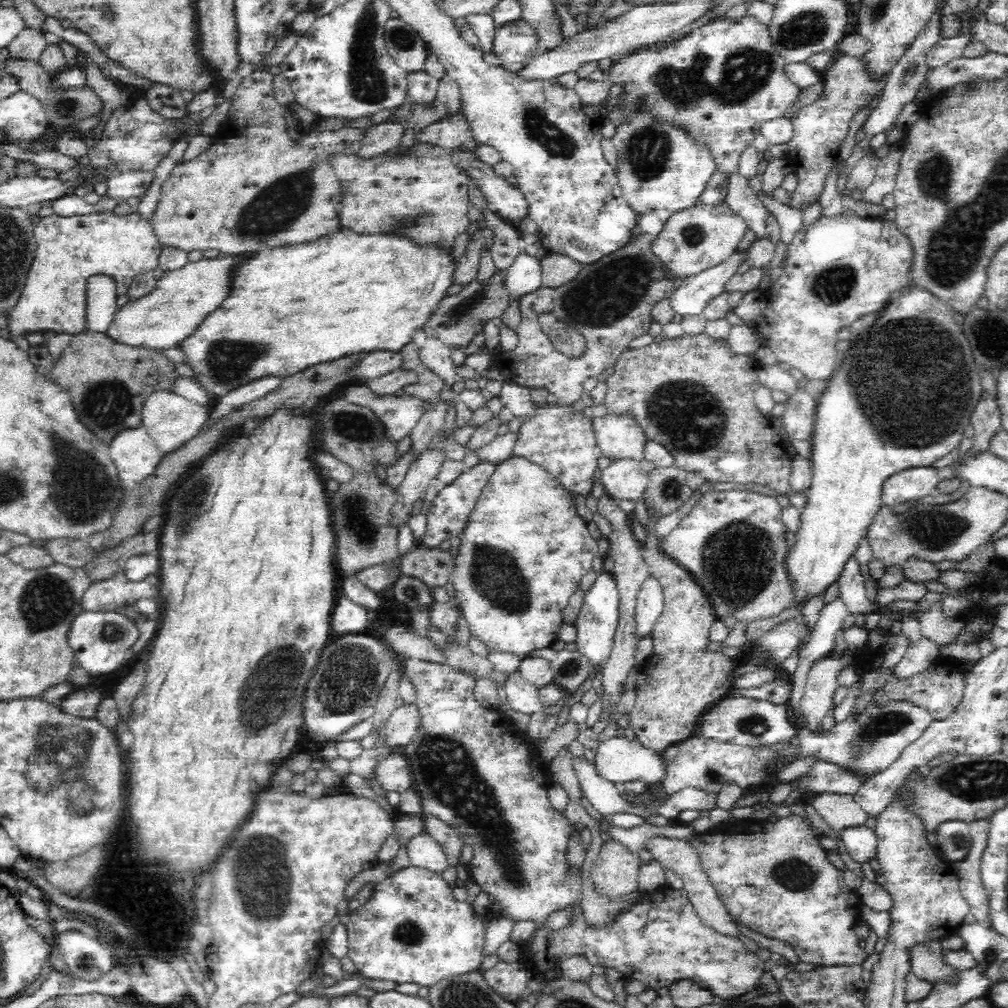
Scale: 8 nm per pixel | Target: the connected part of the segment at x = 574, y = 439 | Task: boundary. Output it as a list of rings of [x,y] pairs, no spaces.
[[[503,382],[498,394],[502,404],[514,414],[514,417],[527,418],[520,428],[520,436],[512,455],[527,458],[547,472],[571,493],[587,497],[592,492],[593,474],[598,469],[597,460],[602,456],[596,446],[592,430],[592,419],[582,412],[573,412],[571,407],[558,406],[556,403],[544,404],[535,410],[531,394],[527,388],[514,383]]]

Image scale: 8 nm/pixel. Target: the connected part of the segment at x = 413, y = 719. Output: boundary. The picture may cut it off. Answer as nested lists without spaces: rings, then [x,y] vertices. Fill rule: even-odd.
[[[415,704],[396,707],[385,726],[386,742],[391,747],[406,746],[414,736],[419,724],[420,715]]]

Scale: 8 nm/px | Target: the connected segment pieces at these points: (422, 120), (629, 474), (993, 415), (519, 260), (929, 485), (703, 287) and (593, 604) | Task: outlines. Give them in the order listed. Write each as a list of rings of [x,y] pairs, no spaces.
[[[436,98],[433,101],[422,103],[402,103],[385,121],[387,124],[401,126],[404,131],[412,131],[417,134],[430,124],[438,124],[448,118],[446,101]]]
[[[631,458],[614,459],[602,471],[602,482],[607,496],[637,502],[643,496],[649,479],[638,461]]]
[[[982,392],[976,410],[972,413],[971,425],[974,427],[974,446],[968,453],[989,450],[991,438],[1002,429],[1000,409],[992,395]]]
[[[522,251],[505,271],[505,287],[511,296],[519,298],[543,286],[542,272],[541,261]]]
[[[918,467],[893,474],[882,486],[882,502],[890,506],[933,495],[940,481],[939,468]]]
[[[747,250],[734,252],[716,266],[684,279],[680,288],[668,296],[672,310],[683,317],[703,314],[708,301],[725,290],[726,282],[736,274],[739,264],[746,258]]]
[[[602,570],[588,586],[581,610],[578,612],[578,620],[574,624],[577,633],[576,650],[586,656],[593,667],[602,666],[610,658],[619,620],[619,590],[613,576]]]

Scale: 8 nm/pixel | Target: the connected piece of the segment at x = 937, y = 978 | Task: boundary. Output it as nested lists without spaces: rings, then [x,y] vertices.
[[[940,941],[916,944],[912,948],[912,970],[918,978],[930,984],[958,984],[958,972],[954,966],[944,961],[944,949]]]

